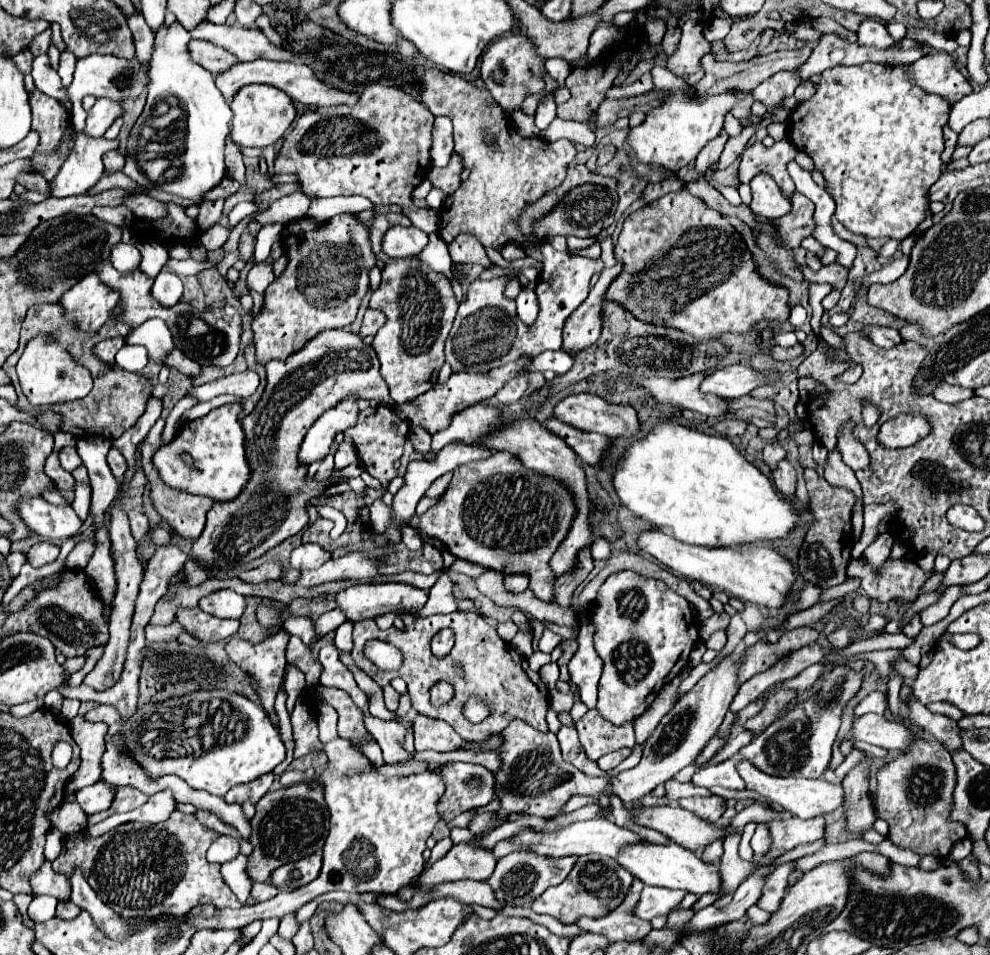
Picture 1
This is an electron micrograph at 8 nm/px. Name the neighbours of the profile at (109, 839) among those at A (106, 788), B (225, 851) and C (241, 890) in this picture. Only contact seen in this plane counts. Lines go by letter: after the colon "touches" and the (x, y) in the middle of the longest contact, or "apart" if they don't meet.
A: apart
B: touches (208, 849)
C: touches (228, 885)

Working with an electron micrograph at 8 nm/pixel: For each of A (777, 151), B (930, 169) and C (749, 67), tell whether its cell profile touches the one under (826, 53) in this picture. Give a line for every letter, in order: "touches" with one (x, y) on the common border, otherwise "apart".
A: apart
B: touches (857, 64)
C: touches (804, 61)

